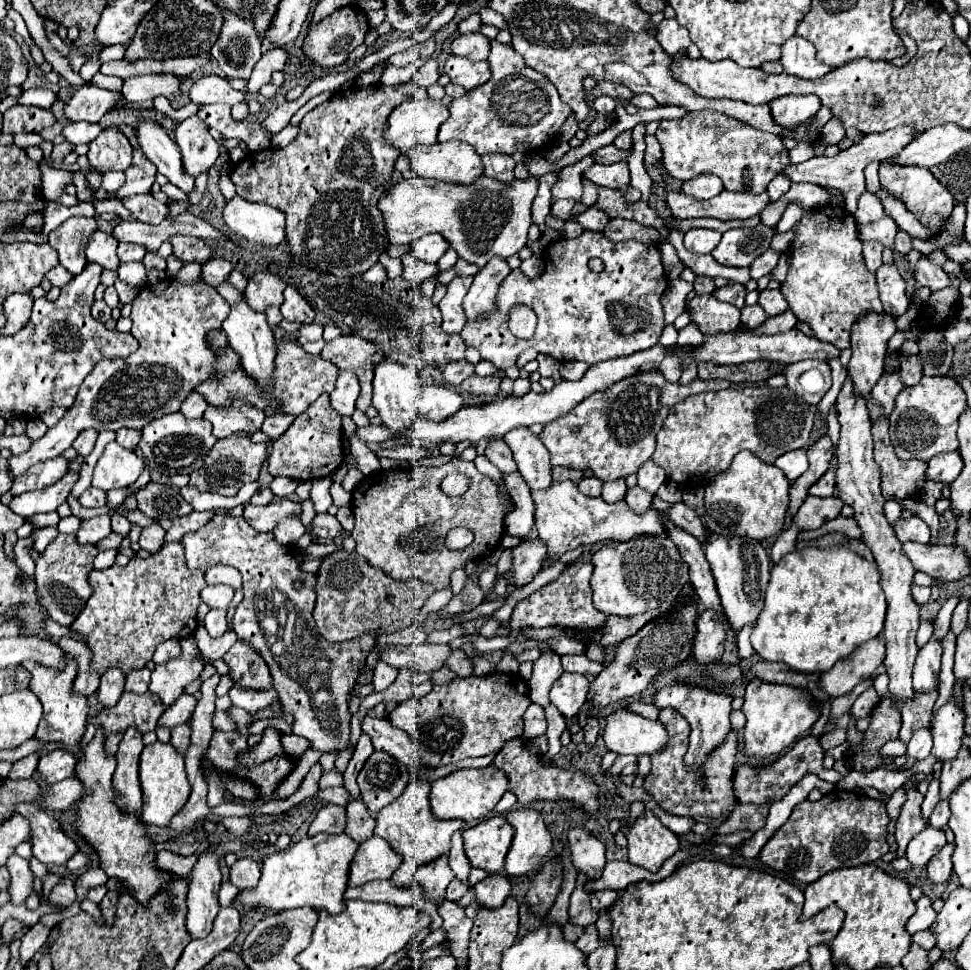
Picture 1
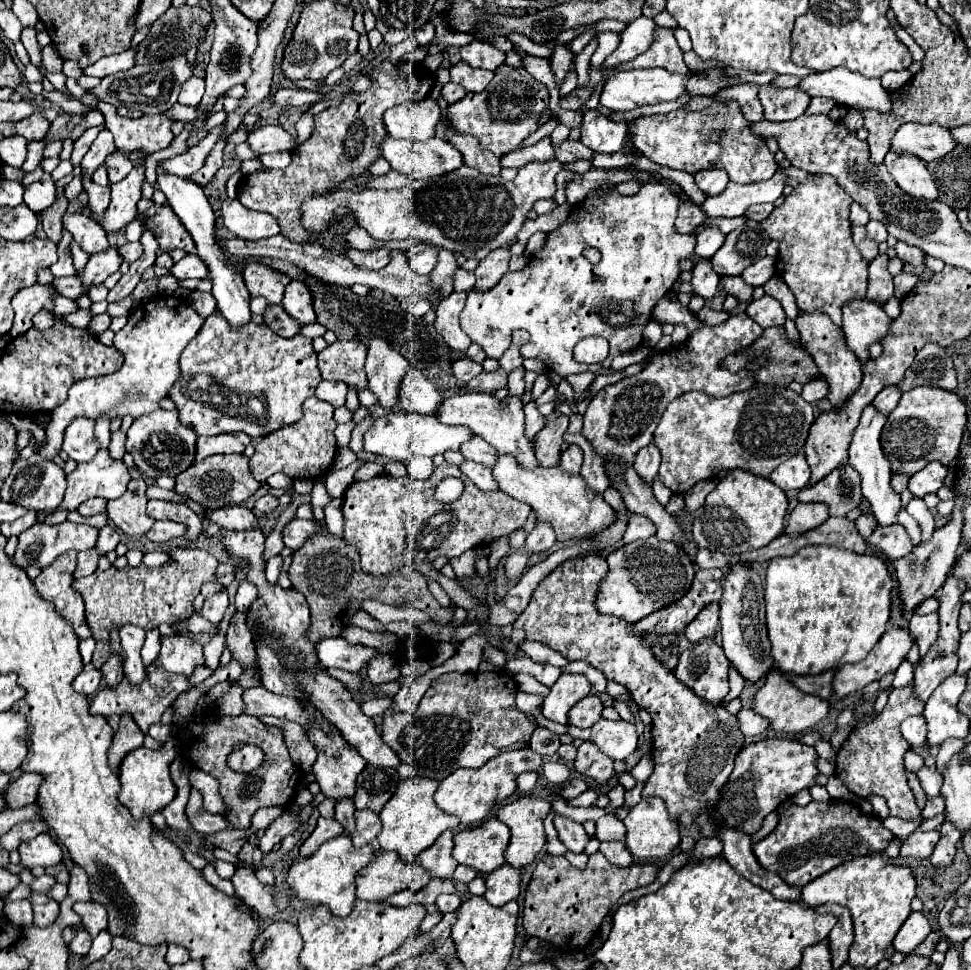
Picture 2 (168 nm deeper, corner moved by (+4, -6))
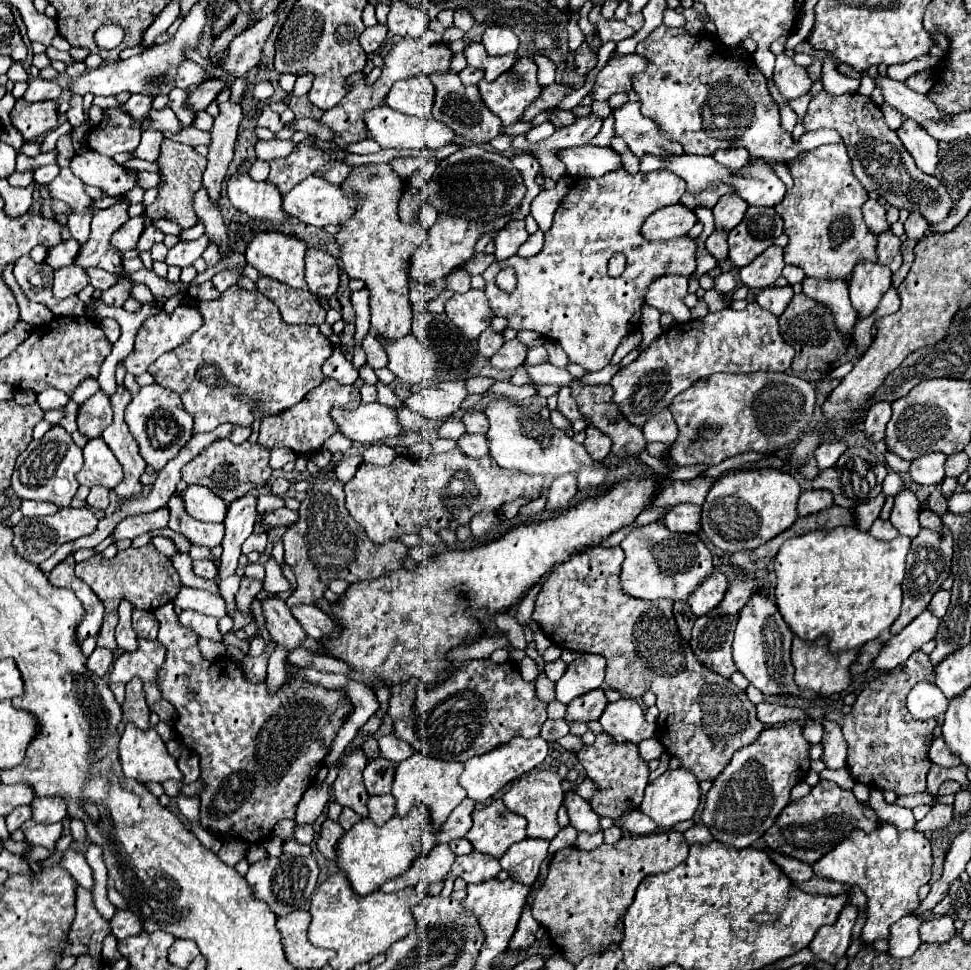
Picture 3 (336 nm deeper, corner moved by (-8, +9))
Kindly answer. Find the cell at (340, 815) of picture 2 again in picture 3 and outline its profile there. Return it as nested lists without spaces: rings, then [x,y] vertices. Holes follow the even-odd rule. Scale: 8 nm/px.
[[[343,808],[343,812],[341,812],[341,816],[339,816],[339,822],[341,822],[341,826],[345,828],[345,830],[349,830],[355,822],[359,822],[361,820],[361,816],[357,814],[357,812],[353,812],[351,808]]]

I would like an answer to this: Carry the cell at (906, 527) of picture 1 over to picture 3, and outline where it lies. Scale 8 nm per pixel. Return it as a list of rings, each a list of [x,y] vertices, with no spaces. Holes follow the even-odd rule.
[[[881,518],[873,522],[869,534],[873,534],[873,536],[879,538],[879,540],[893,540],[893,538],[899,536],[899,534],[897,534],[897,528],[895,528],[889,520],[881,520]]]

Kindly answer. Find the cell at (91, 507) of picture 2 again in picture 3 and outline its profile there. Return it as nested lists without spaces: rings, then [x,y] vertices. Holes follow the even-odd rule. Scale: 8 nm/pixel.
[[[103,486],[91,488],[87,496],[87,504],[95,510],[105,510],[109,506],[109,488],[103,488]]]

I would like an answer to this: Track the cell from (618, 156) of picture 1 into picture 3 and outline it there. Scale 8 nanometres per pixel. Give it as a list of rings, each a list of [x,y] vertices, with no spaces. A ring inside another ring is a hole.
[[[551,112],[549,120],[555,124],[555,128],[565,128],[565,126],[571,126],[577,118],[573,112]]]

